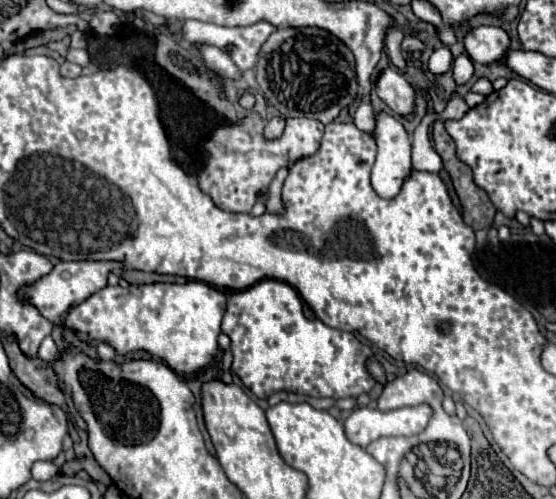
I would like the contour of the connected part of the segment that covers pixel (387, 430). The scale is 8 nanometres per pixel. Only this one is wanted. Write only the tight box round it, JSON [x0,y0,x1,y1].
[345,404,433,448]

